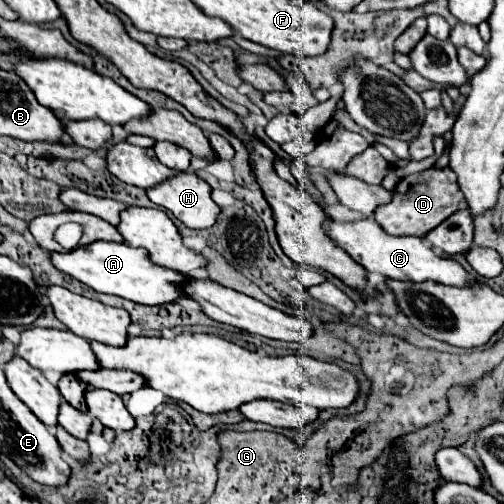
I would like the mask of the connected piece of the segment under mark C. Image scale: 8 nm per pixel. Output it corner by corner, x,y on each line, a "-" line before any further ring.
362,219
352,223
328,223
328,235
368,273
380,273
398,281
438,281
444,285
468,287
474,277
452,257
440,257
420,237
394,237
388,235
374,219

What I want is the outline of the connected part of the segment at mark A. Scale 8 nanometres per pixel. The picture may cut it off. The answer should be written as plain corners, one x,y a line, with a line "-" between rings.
94,241
82,247
76,247
68,253
50,253
52,265
70,277
82,281
84,285
100,291
130,299
134,303
144,305
164,305
174,301
182,291
178,283
182,283
182,275
168,267
154,265
144,249
134,249
124,243
108,243
108,241

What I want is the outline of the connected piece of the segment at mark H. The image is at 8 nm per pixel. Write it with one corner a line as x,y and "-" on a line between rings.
192,171
170,177
164,183
148,189
148,197
150,197
150,201
154,205
164,207
166,211
170,211
176,219
180,219
190,229
208,229
208,227
212,227
216,223
216,217
220,215
220,207
212,201
210,185

